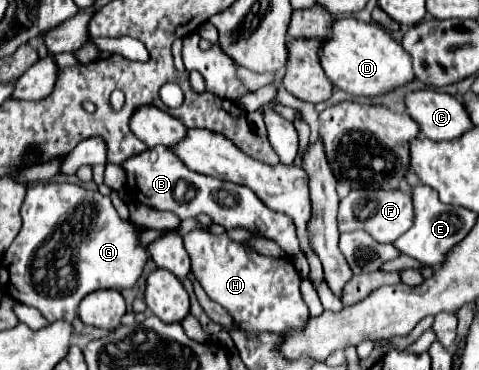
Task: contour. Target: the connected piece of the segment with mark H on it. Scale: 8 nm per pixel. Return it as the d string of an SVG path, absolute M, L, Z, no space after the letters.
M194 230L184 236L184 248L192 260L192 274L202 284L204 292L222 304L234 322L248 332L274 332L298 330L308 320L308 306L300 296L300 276L286 258L268 258L254 252L240 242L230 240L226 234L210 234Z

